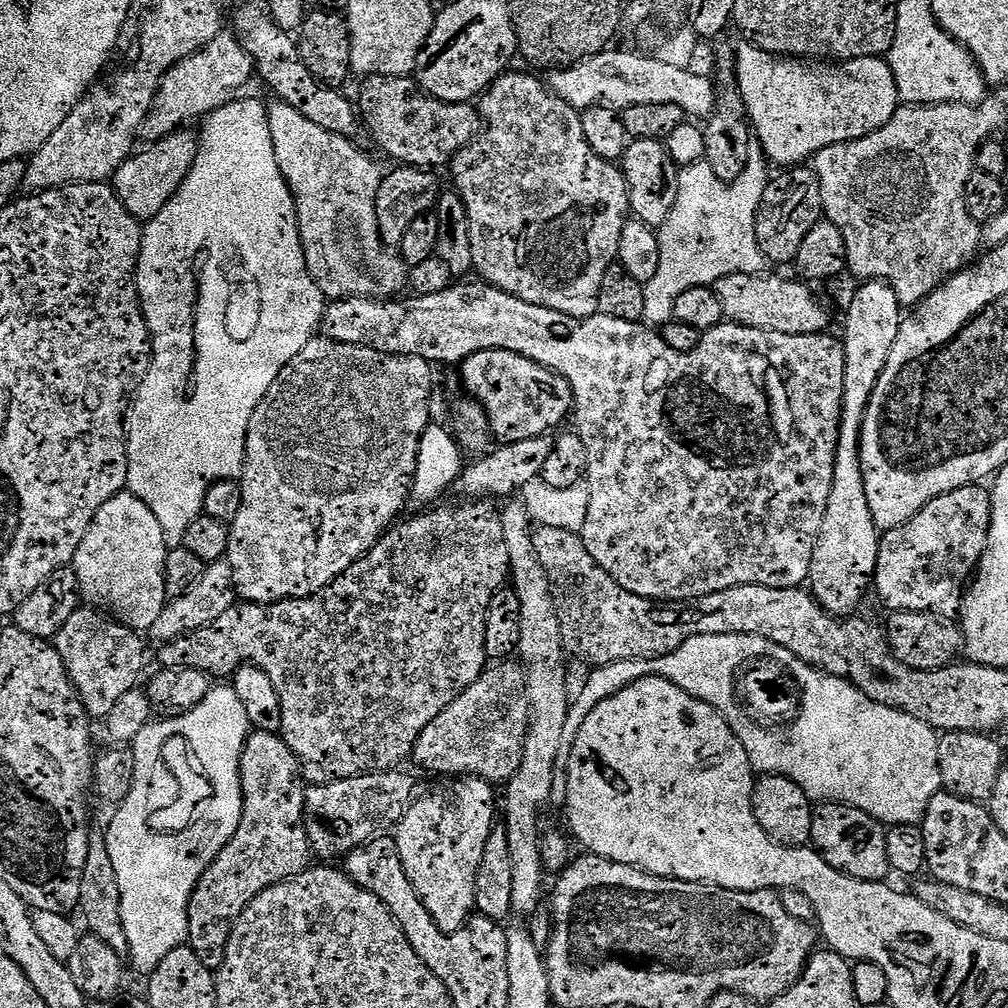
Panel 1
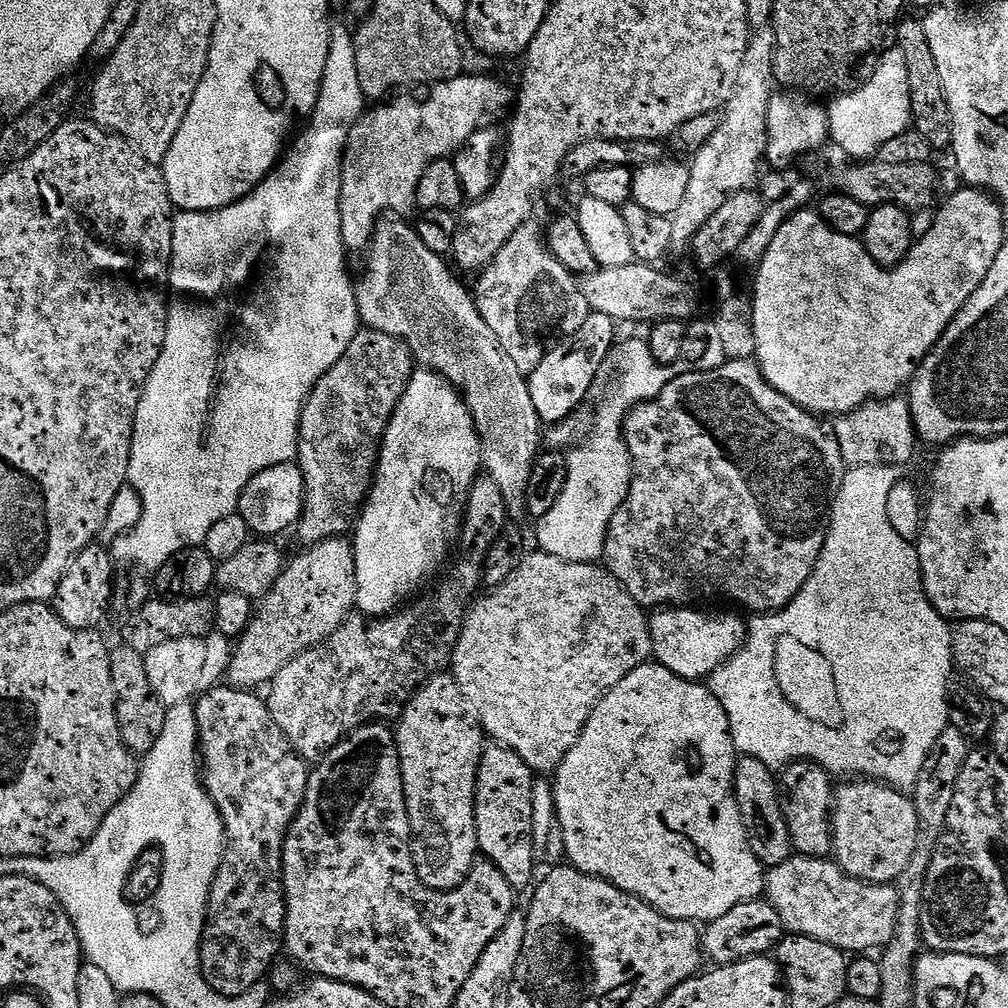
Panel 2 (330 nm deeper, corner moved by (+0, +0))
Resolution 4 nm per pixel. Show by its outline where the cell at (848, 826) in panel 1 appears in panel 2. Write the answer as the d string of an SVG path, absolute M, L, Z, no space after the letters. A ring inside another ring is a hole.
M811 762L789 764L778 776L778 801L784 822L788 827L788 839L801 856L824 858L833 851L834 837L830 813L834 808L833 777Z

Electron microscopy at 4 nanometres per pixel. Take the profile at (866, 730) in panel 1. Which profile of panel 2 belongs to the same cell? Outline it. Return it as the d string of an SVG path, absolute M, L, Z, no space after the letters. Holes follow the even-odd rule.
M879 466L849 467L845 472L844 481L836 492L836 501L833 504L831 501L830 504L824 549L820 552L820 560L810 578L804 583L800 593L781 612L756 614L747 621L744 643L729 660L712 671L711 676L707 677L706 687L712 691L726 714L732 746L740 756L758 758L758 762L773 770L780 770L797 762L811 762L829 774L841 772L844 778L871 778L897 790L911 790L922 770L922 762L926 762L938 737L950 727L948 675L954 672L953 629L924 593L924 575L920 573L920 553L917 545L911 540L901 538L894 526L890 526L890 518L886 514L886 498L890 498L890 490L898 483L898 476L892 473L895 471L888 466Z

